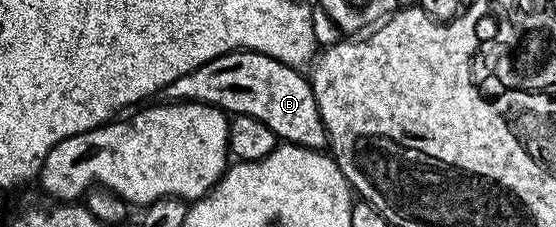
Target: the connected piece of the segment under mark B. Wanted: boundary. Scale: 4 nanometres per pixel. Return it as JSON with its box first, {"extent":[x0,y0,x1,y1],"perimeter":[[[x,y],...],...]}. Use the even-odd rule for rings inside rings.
{"extent":[160,49,327,149],"perimeter":[[[252,49],[245,51],[229,51],[204,65],[200,69],[192,69],[184,77],[176,77],[172,85],[160,92],[161,98],[168,103],[211,103],[220,107],[231,116],[247,115],[256,117],[256,121],[264,121],[268,129],[278,136],[282,143],[295,143],[298,147],[322,149],[327,146],[326,124],[320,117],[320,109],[316,105],[316,97],[310,88],[309,78],[299,68],[289,67],[264,53],[256,53]]]}

